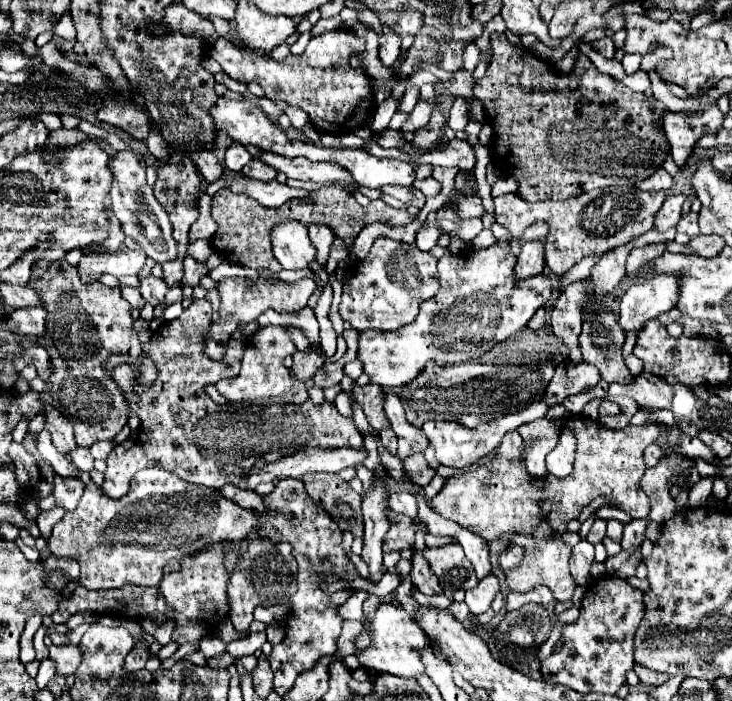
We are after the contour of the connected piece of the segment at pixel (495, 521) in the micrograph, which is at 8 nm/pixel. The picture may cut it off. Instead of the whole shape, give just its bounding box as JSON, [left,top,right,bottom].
[433,416,659,602]

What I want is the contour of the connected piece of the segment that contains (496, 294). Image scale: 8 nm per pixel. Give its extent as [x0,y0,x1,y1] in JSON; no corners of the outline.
[357,242,553,388]

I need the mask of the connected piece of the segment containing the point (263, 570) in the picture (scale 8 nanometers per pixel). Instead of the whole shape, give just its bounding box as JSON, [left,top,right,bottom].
[227,538,297,632]

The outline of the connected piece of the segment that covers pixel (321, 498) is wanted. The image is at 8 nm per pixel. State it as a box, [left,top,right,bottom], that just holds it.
[301,474,363,536]

